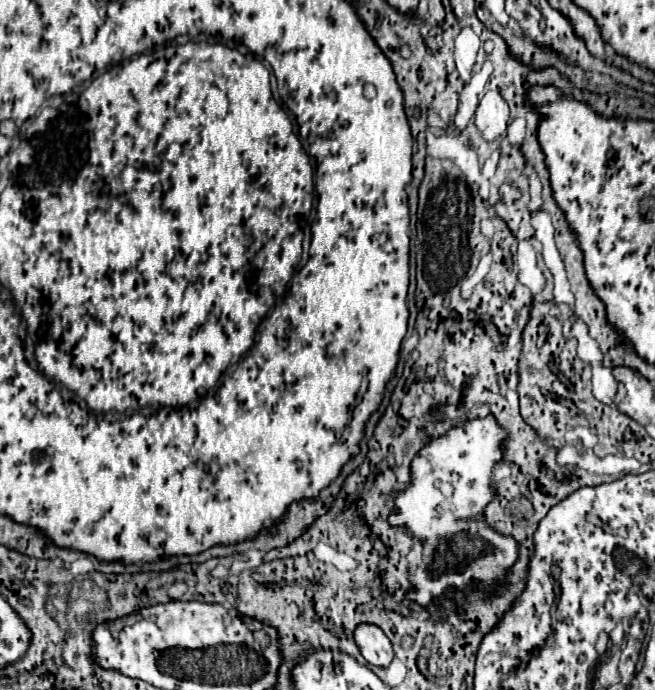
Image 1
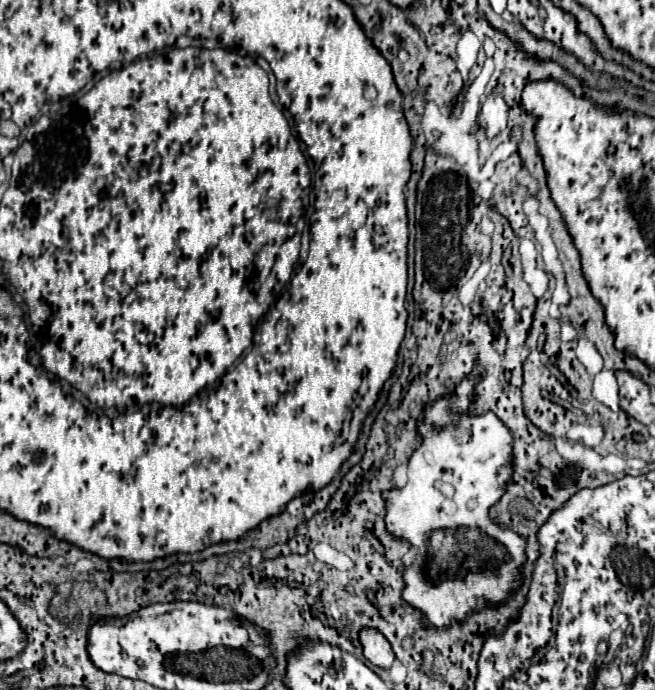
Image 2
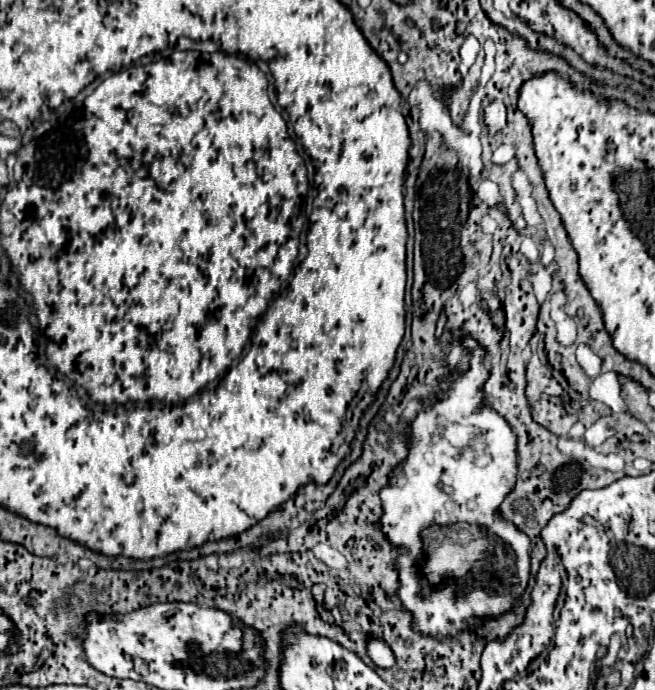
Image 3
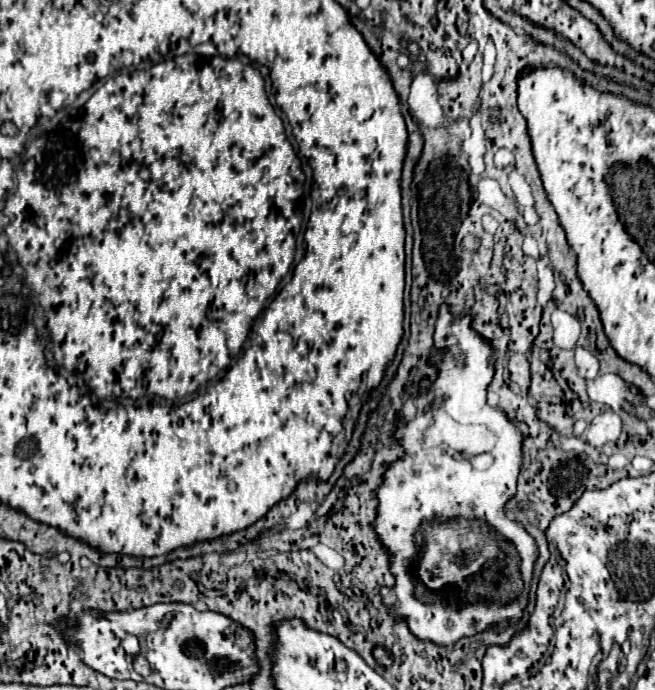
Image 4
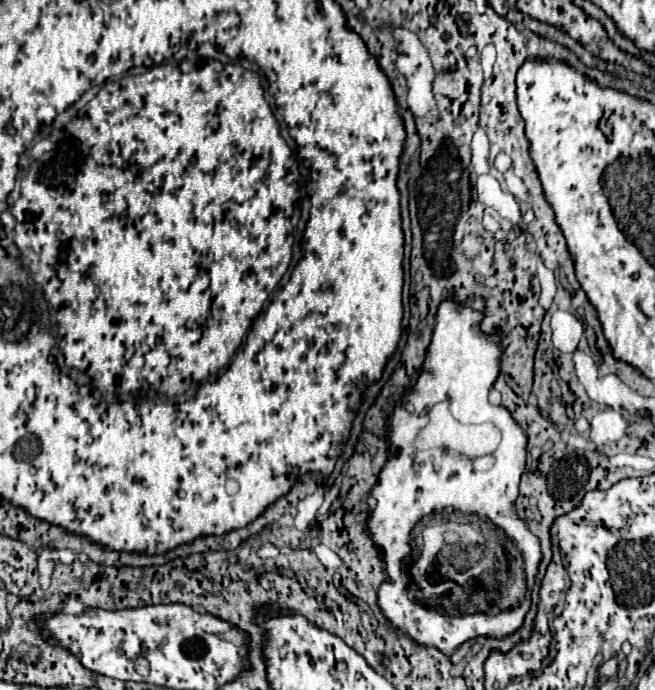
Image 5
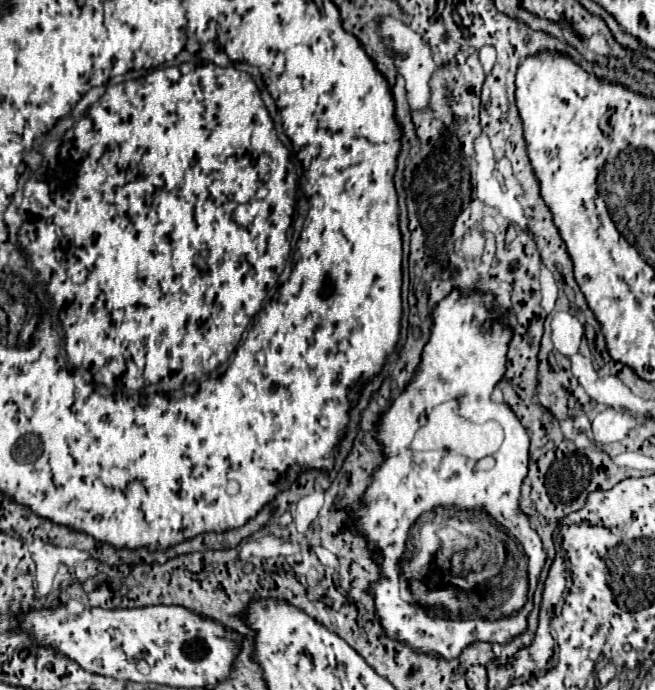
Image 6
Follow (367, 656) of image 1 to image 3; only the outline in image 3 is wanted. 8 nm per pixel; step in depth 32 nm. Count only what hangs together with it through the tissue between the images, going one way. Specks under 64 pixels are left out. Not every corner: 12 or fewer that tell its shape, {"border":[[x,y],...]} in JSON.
{"border":[[368,638],[366,654],[380,668],[392,668],[396,658],[388,644]]}

